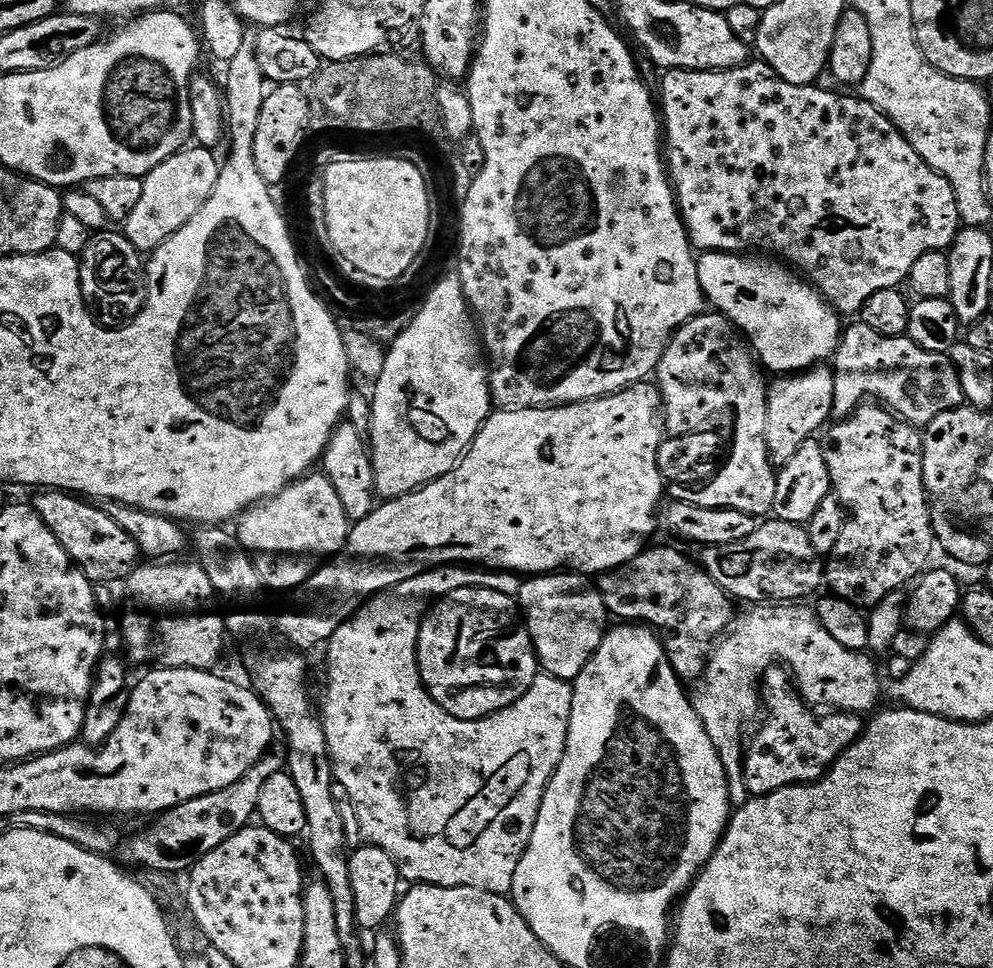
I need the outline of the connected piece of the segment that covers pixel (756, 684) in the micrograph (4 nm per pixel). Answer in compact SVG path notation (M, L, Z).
M784 602L779 606L752 606L747 609L749 612L741 616L739 613L713 647L704 665L704 675L695 681L696 693L693 691L690 699L698 718L702 718L706 726L706 734L710 734L710 742L714 742L714 750L718 750L718 758L722 758L731 809L741 808L750 799L744 790L744 731L748 724L755 725L761 715L760 682L765 670L777 661L790 673L809 705L829 704L829 709L853 714L871 713L877 707L880 680L876 677L873 657L846 650L823 628L822 622L818 622L811 607L800 607L804 606Z

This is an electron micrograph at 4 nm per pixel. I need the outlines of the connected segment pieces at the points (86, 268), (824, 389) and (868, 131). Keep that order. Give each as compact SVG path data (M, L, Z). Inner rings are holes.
M101 230L89 235L86 250L81 252L80 261L80 289L84 295L84 302L88 311L98 317L99 323L104 326L120 326L133 320L144 308L144 294L146 291L146 264L136 253L137 245L124 235L123 231ZM120 248L124 260L128 263L128 272L120 276L120 292L112 292L112 268L104 264L103 256Z
M817 366L807 372L784 374L769 383L766 402L766 450L773 468L784 468L786 462L790 462L790 458L794 458L798 450L802 450L802 442L813 439L833 419L833 406L834 371L831 367Z
M749 62L741 68L727 68L721 72L687 72L685 68L674 68L665 71L663 76L660 92L658 88L658 104L662 109L662 132L666 137L666 167L693 249L701 253L744 254L749 250L759 250L761 253L771 254L787 262L797 273L803 274L808 283L836 309L837 313L859 314L870 294L878 294L878 290L900 288L907 281L914 262L918 262L922 254L942 252L951 248L954 238L959 234L962 225L958 202L950 182L946 182L942 174L926 166L918 150L914 150L914 146L906 142L904 135L888 118L859 95L839 96L836 92L827 92L826 89L820 88L821 86L791 84L763 62Z

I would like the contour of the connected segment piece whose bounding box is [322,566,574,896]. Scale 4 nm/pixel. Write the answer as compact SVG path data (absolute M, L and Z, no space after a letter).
M437 566L427 570L420 570L413 575L405 576L404 580L395 584L393 588L388 588L385 592L378 592L367 602L361 604L354 615L344 621L342 626L338 626L336 633L326 642L326 649L328 648L328 693L324 696L322 723L324 725L324 733L326 734L326 742L328 743L328 759L332 762L332 775L335 783L342 785L346 790L346 794L350 794L350 802L354 802L354 810L358 814L358 822L360 823L361 841L363 841L364 844L373 844L382 850L386 850L386 854L390 854L390 858L394 858L394 862L398 866L401 881L407 882L409 885L433 884L434 886L446 886L447 888L474 886L474 890L490 890L490 894L508 896L509 893L511 893L512 883L514 882L514 870L518 870L518 862L522 858L522 854L530 842L530 834L534 834L534 822L538 822L538 810L540 809L540 803L544 797L546 786L550 782L550 778L554 774L558 762L562 762L562 754L566 748L566 734L570 730L570 706L574 702L572 684L569 683L569 681L563 680L562 678L554 678L547 674L537 674L534 678L534 682L530 686L530 690L526 690L526 694L522 694L522 698L518 698L518 702L514 702L510 706L506 706L494 714L484 716L481 720L463 720L462 718L454 718L454 714L450 714L442 706L438 706L436 699L428 693L428 689L425 688L420 680L420 663L416 657L416 647L418 646L418 638L420 637L420 622L425 613L429 611L430 602L439 601L441 598L450 595L451 592L458 590L459 588L485 588L486 590L498 590L498 594L506 594L507 596L516 598L520 595L521 583L521 577L517 575L517 573L505 572L503 570L481 570L476 566Z

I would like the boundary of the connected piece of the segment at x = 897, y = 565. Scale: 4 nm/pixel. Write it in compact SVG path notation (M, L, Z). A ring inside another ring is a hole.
M865 402L852 415L837 419L823 433L822 443L833 493L846 513L837 545L826 560L827 591L870 610L878 606L886 594L901 591L905 587L903 584L911 585L929 567L936 536L932 532L934 514L928 510L930 497L924 489L924 438L913 425L879 403Z

